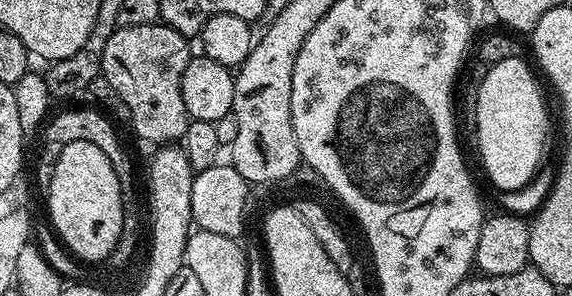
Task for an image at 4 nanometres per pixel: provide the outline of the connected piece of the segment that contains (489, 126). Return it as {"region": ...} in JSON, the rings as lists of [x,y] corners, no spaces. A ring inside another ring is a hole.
{"region":[[[523,57],[507,58],[487,67],[476,90],[476,142],[480,145],[480,162],[489,180],[500,190],[520,190],[535,176],[544,154],[544,137],[548,134],[548,110],[532,75],[533,67],[528,67],[524,61]]]}

